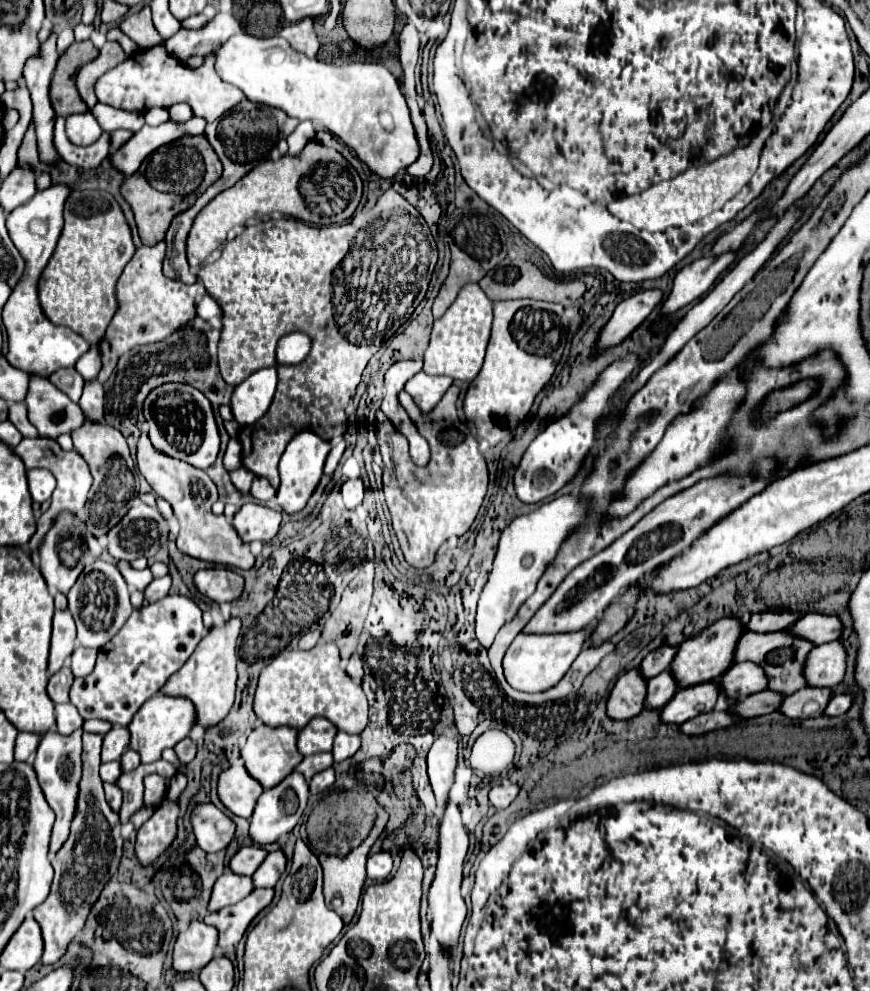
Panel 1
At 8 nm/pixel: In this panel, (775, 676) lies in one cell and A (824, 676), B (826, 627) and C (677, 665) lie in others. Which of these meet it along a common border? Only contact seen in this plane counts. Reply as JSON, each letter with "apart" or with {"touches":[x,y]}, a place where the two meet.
{"A":{"touches":[804,667]},"B":{"touches":[801,637]},"C":{"touches":[735,646]}}

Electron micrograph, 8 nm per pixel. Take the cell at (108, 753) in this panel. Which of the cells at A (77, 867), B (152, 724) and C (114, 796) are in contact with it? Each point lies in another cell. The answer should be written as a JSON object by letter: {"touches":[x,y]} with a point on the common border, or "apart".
{"A":{"touches":[100,748]},"B":{"touches":[129,736]},"C":"apart"}

